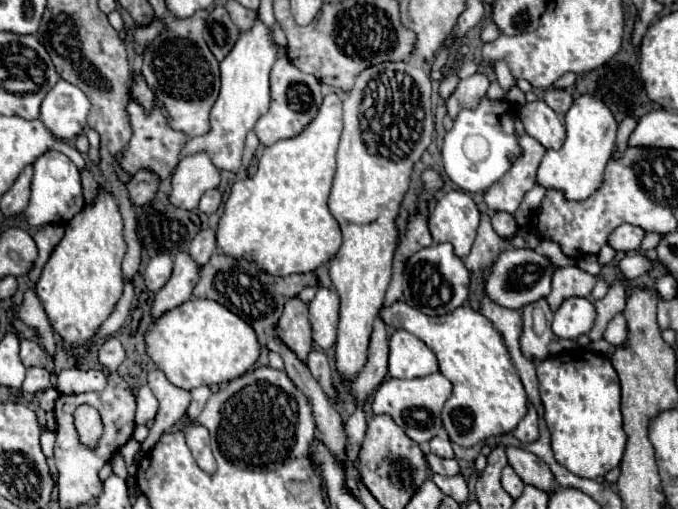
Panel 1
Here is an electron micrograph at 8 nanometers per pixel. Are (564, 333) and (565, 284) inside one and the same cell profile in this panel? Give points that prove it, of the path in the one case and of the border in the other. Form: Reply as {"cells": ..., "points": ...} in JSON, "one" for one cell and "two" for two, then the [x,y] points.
{"cells":"two","points":[[554,312],[557,311],[557,309],[559,309],[559,307],[567,299],[573,297],[591,298]]}

